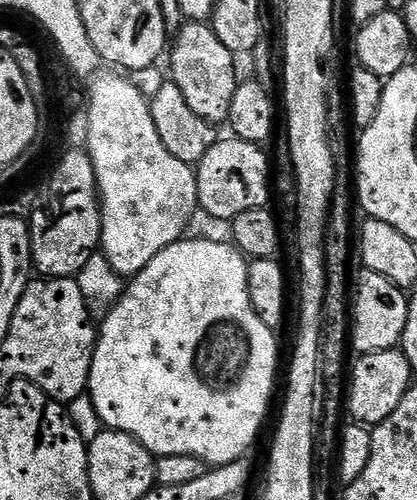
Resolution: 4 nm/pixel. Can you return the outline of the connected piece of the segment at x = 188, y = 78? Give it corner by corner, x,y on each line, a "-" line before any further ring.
204,22
185,23
171,41
170,56
171,52
170,80
178,86
178,90
182,90
182,98
186,98
190,110
214,126
223,125
230,114
236,93
237,57
222,43
214,29

